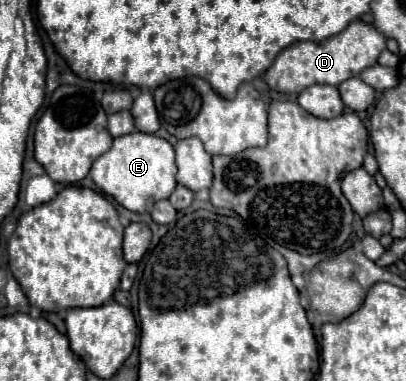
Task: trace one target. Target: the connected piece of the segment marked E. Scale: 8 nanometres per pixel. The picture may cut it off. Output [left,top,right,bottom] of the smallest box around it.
[89,131,177,213]

